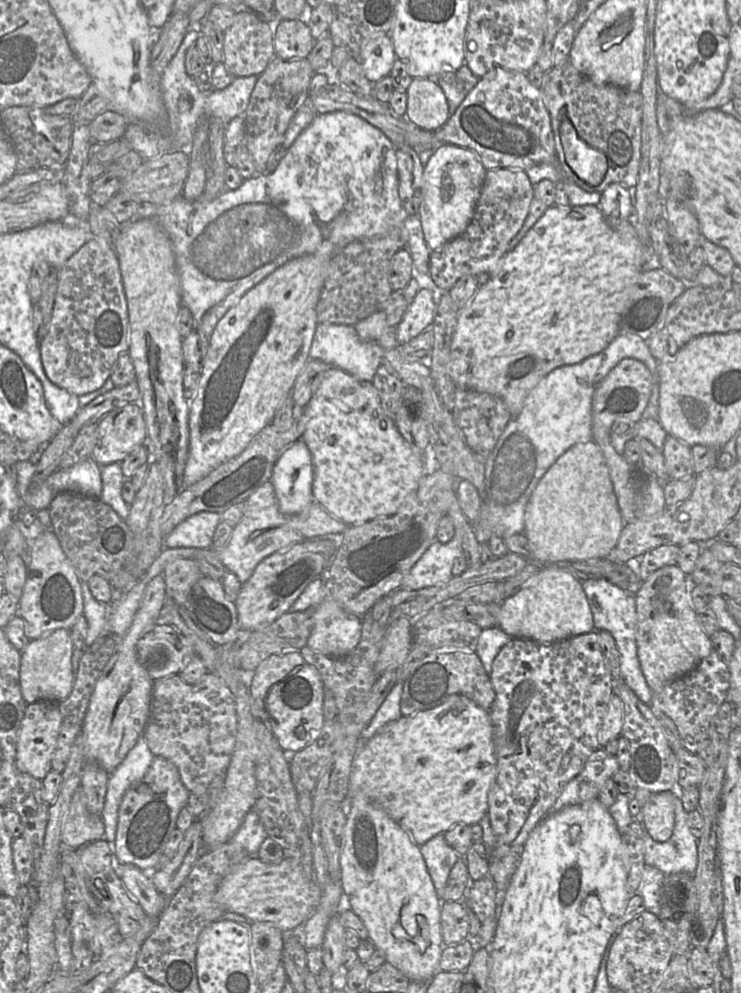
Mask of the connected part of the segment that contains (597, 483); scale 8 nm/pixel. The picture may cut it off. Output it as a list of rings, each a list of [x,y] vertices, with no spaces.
[[[593,440],[576,443],[566,450],[547,470],[538,482],[525,508],[525,529],[524,535],[527,537],[534,560],[529,563],[556,564],[561,562],[579,561],[591,558],[605,558],[617,544],[625,522],[618,507],[617,498],[613,489],[609,470],[600,447]]]

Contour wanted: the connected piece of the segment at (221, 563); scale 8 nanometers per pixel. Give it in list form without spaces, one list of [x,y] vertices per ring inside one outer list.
[[[272,482],[262,484],[245,501],[243,516],[233,527],[233,532],[227,546],[219,552],[218,557],[212,548],[204,549],[197,563],[203,576],[222,581],[225,574],[233,572],[244,584],[254,573],[257,565],[266,557],[290,546],[309,539],[322,538],[328,535],[342,535],[347,526],[336,519],[313,501],[305,510],[295,515],[285,515],[280,512]]]

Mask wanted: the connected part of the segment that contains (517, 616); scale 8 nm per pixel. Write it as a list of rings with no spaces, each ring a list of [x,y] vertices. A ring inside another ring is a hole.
[[[546,565],[501,603],[499,627],[512,638],[555,643],[595,630],[593,614],[582,581],[557,565]]]

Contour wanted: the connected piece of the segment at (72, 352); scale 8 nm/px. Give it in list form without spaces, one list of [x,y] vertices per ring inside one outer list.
[[[91,236],[89,240],[76,253],[74,253],[60,269],[51,321],[46,335],[40,340],[42,364],[47,377],[52,383],[79,397],[101,388],[106,380],[110,378],[113,367],[119,356],[128,352],[128,348],[129,317],[119,261],[115,250],[108,245],[104,239]]]

